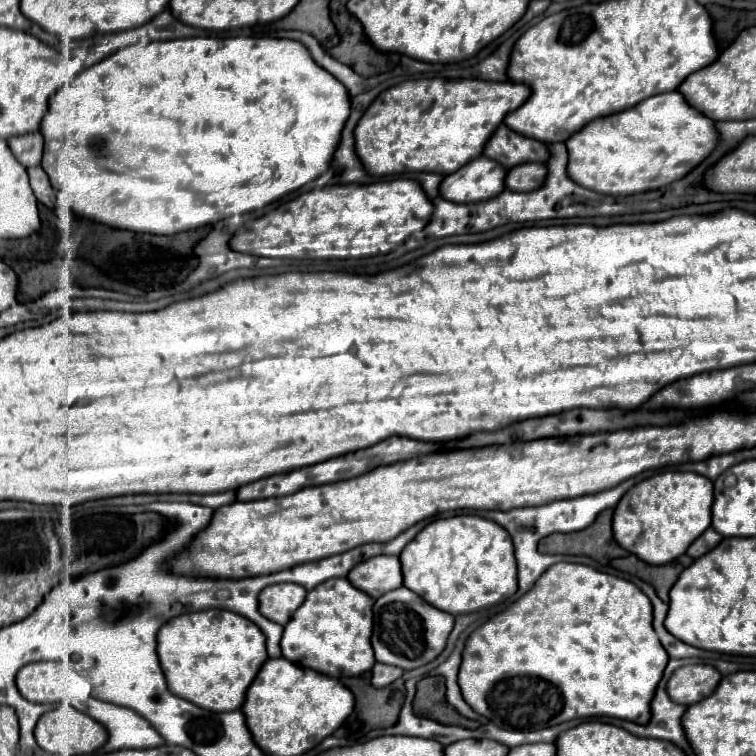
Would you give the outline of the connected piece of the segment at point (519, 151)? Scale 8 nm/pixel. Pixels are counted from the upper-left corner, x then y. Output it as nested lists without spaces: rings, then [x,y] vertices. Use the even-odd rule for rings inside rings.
[[[500,125],[496,129],[496,135],[488,141],[488,147],[484,147],[484,155],[494,159],[506,169],[512,169],[522,163],[546,163],[550,159],[550,149],[546,143],[524,137],[506,125]]]

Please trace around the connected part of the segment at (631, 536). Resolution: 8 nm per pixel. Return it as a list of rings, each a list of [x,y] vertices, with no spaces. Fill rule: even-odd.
[[[664,471],[634,485],[614,511],[614,539],[626,551],[650,565],[666,565],[684,555],[690,543],[702,535],[712,521],[714,485],[698,473]]]

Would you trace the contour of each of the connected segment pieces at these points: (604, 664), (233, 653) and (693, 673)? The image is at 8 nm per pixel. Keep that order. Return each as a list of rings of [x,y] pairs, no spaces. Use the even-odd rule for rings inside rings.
[[[556,563],[552,565],[538,581],[528,595],[522,595],[518,601],[514,601],[508,609],[500,611],[492,619],[488,619],[484,625],[480,625],[466,641],[464,649],[464,661],[460,667],[458,683],[462,689],[462,695],[466,703],[480,715],[488,717],[494,725],[502,729],[544,729],[552,725],[560,725],[564,721],[576,719],[576,717],[596,717],[596,715],[610,715],[618,719],[628,719],[634,723],[648,723],[652,717],[650,713],[650,701],[656,693],[656,687],[664,675],[664,669],[668,665],[668,653],[664,651],[654,627],[652,627],[652,603],[650,599],[630,581],[620,579],[616,575],[608,575],[602,571],[596,571],[594,567],[580,565],[580,563]]]
[[[224,609],[170,619],[158,631],[158,657],[172,693],[184,695],[194,705],[216,713],[240,709],[248,687],[268,661],[264,633],[250,619]]]
[[[686,665],[674,671],[674,675],[668,681],[668,695],[674,699],[674,703],[680,705],[694,705],[706,697],[710,697],[722,675],[712,665]]]

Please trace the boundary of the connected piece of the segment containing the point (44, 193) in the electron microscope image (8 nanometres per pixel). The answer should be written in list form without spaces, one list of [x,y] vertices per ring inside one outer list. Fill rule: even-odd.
[[[30,167],[28,175],[30,175],[30,185],[32,185],[32,191],[34,191],[36,199],[40,203],[46,201],[44,205],[48,205],[48,209],[54,209],[56,207],[56,191],[52,189],[44,169],[42,167]]]

